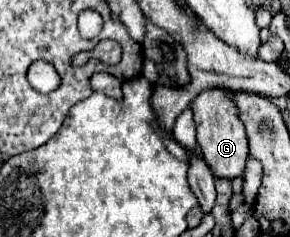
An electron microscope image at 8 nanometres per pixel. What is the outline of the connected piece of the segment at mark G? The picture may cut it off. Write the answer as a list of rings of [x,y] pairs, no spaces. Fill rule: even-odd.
[[[207,89],[191,101],[191,109],[195,115],[195,123],[197,123],[197,145],[203,153],[205,163],[211,167],[213,175],[217,179],[229,179],[229,181],[243,175],[249,149],[247,149],[243,123],[239,121],[237,107],[231,99],[231,91]]]

